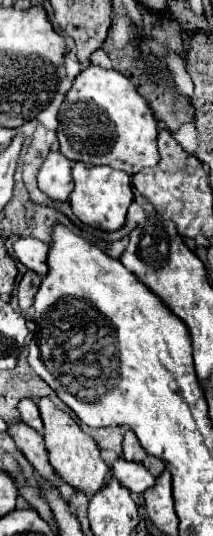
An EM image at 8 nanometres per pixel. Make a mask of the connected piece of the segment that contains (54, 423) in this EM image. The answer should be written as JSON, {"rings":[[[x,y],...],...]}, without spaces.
{"rings":[[[49,398],[39,400],[39,412],[45,424],[45,446],[49,452],[49,462],[59,474],[59,478],[67,484],[71,484],[77,490],[83,490],[87,496],[95,494],[103,484],[105,484],[105,474],[107,474],[107,464],[101,460],[101,450],[97,442],[87,436],[79,424],[63,410],[59,410]]]}

